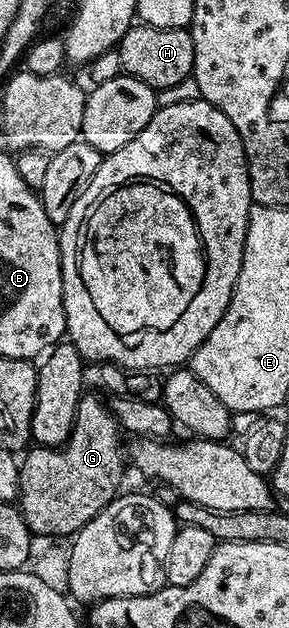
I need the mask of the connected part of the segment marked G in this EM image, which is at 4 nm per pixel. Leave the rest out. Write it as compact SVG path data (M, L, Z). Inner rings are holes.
M93 391L82 392L73 430L63 445L33 447L20 458L16 500L34 536L74 536L122 492L125 465L127 469L123 445L121 449L123 430L113 410L97 396Z

